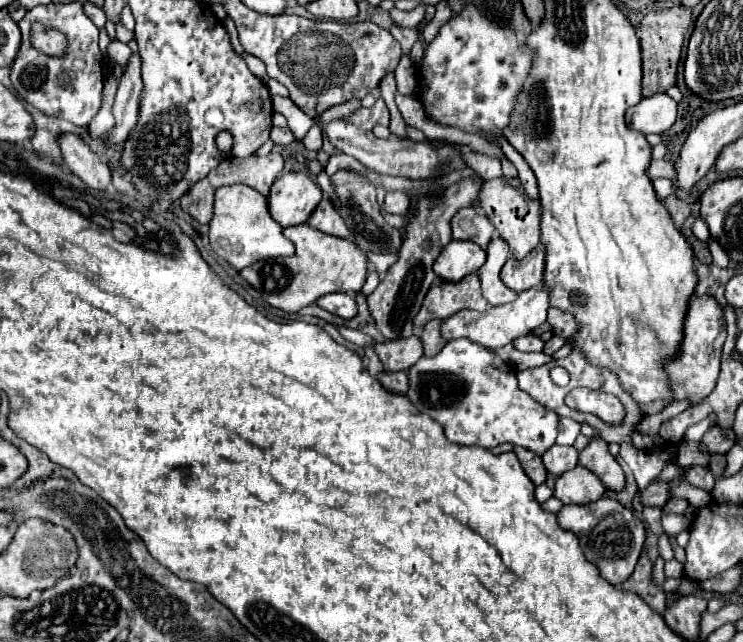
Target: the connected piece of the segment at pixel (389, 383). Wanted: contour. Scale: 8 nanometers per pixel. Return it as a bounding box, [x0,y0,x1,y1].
[379,371,409,393]

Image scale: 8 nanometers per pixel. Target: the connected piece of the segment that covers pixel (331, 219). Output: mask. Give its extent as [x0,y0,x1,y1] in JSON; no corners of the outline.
[307,197,349,239]

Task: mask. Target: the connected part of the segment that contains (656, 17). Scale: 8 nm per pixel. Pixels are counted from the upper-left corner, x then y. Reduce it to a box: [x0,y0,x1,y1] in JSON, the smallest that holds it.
[637,5,691,97]

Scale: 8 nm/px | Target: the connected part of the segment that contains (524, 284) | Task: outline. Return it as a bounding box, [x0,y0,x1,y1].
[501,245,545,293]

